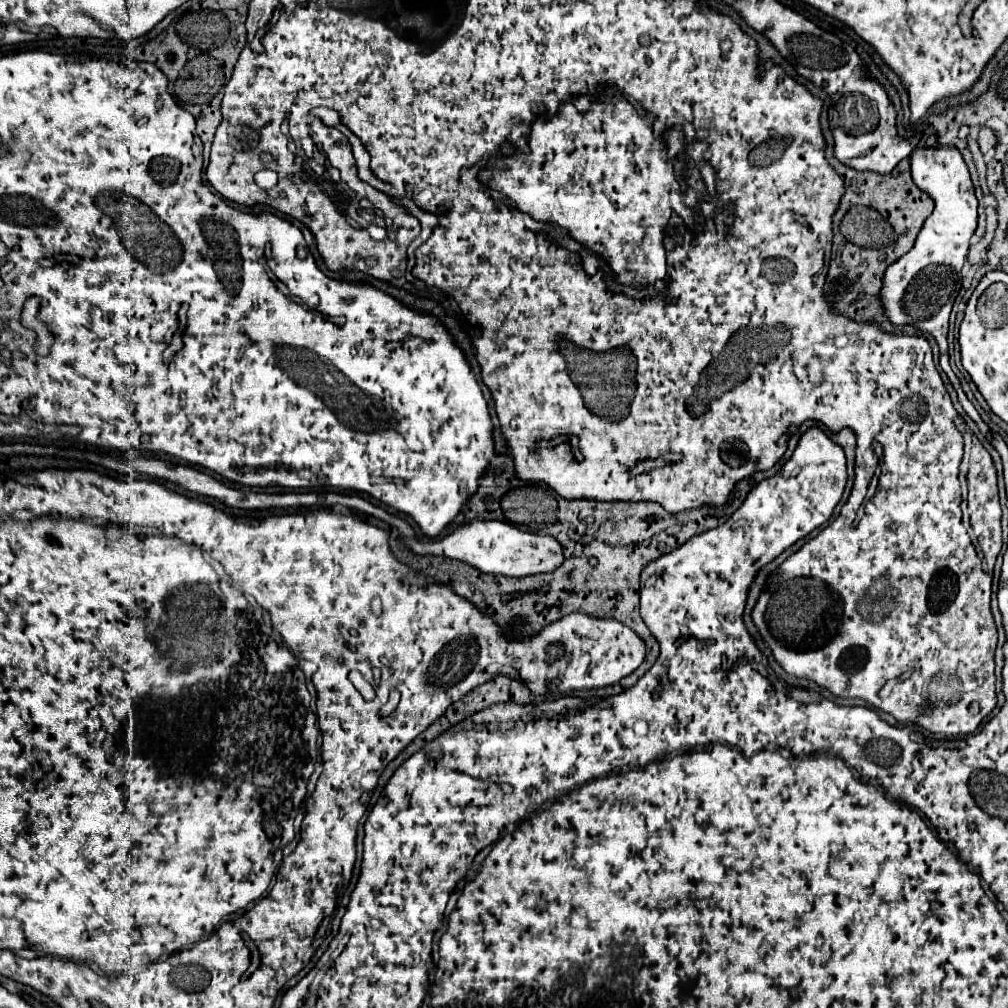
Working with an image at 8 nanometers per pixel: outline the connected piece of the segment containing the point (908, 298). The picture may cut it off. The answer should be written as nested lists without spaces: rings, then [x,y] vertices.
[[[925,147],[911,153],[911,173],[919,189],[931,195],[935,201],[935,211],[923,223],[915,247],[905,253],[895,265],[887,267],[881,301],[887,317],[893,325],[913,325],[921,331],[931,333],[941,349],[941,367],[947,373],[953,389],[957,391],[965,413],[979,425],[981,431],[989,431],[985,421],[979,417],[973,403],[965,397],[957,375],[949,367],[949,345],[947,345],[947,325],[953,301],[961,287],[961,269],[969,253],[969,239],[977,229],[977,197],[975,187],[969,177],[969,169],[961,153],[943,147]]]

